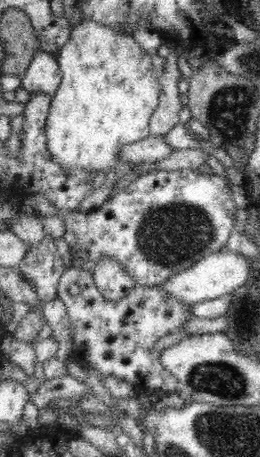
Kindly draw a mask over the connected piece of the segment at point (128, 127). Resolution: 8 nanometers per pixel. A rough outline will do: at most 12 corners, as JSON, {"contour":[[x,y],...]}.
{"contour":[[97,21],[58,53],[47,149],[97,173],[150,136],[151,55]]}

